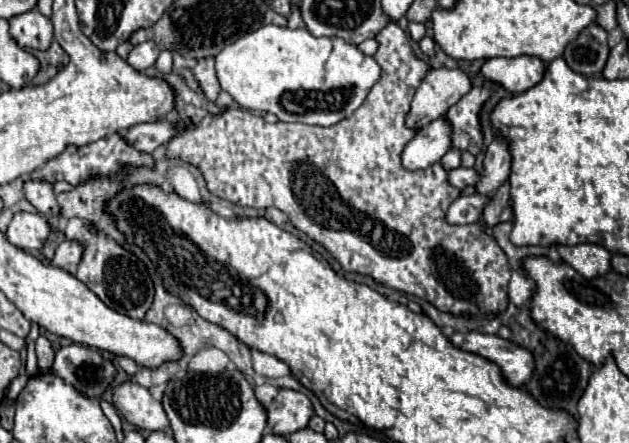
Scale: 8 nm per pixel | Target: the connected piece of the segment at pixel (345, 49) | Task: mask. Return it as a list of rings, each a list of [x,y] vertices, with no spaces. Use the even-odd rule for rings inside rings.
[[[267,24],[225,46],[225,50],[215,56],[215,68],[221,88],[229,92],[241,108],[273,112],[281,122],[301,122],[311,126],[333,126],[349,118],[381,78],[381,66],[373,56],[363,54],[357,44],[343,38],[317,38],[305,26],[293,30],[275,24]]]

